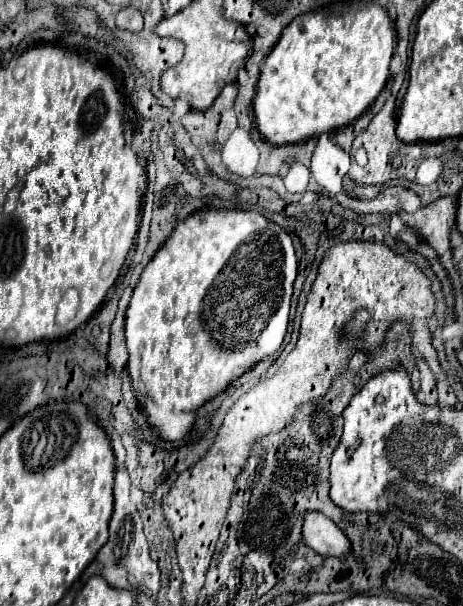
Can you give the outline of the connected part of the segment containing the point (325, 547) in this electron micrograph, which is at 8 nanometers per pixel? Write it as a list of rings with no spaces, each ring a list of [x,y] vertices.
[[[320,512],[306,514],[304,542],[322,556],[346,556],[352,552],[352,542],[348,536]]]

